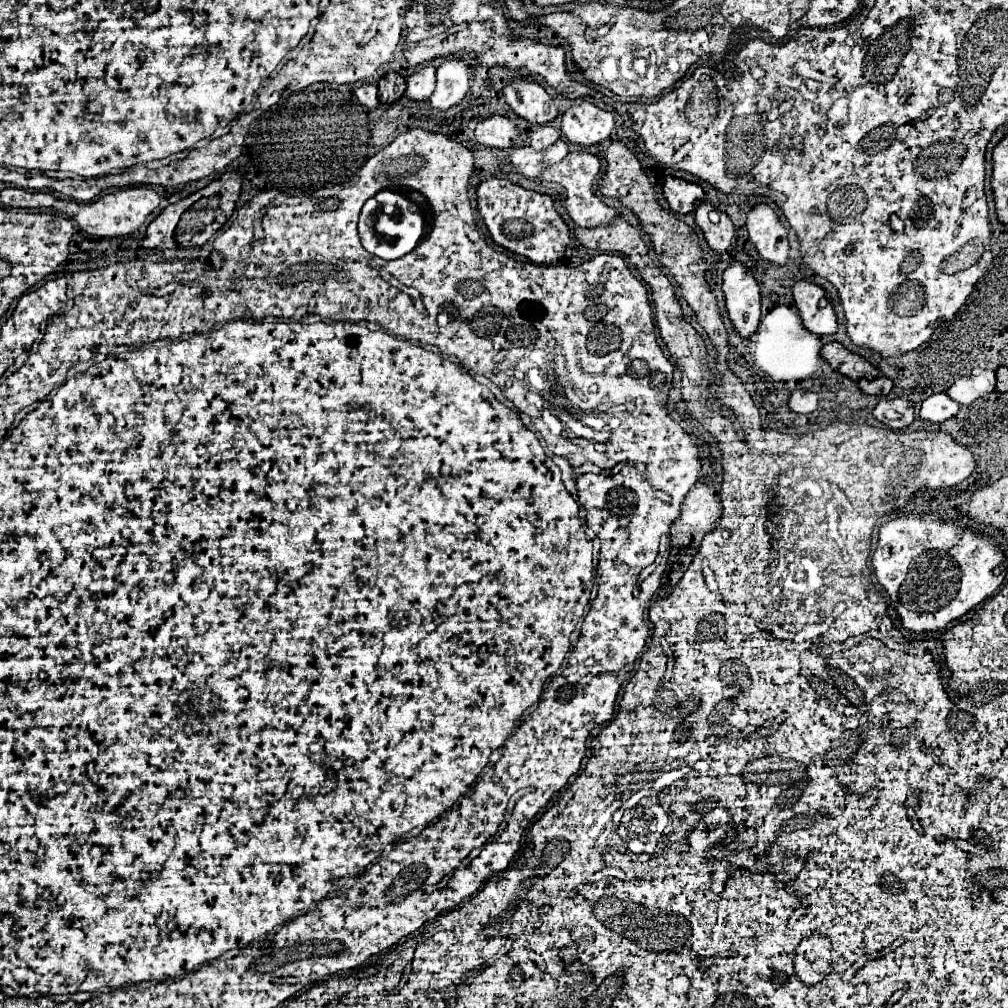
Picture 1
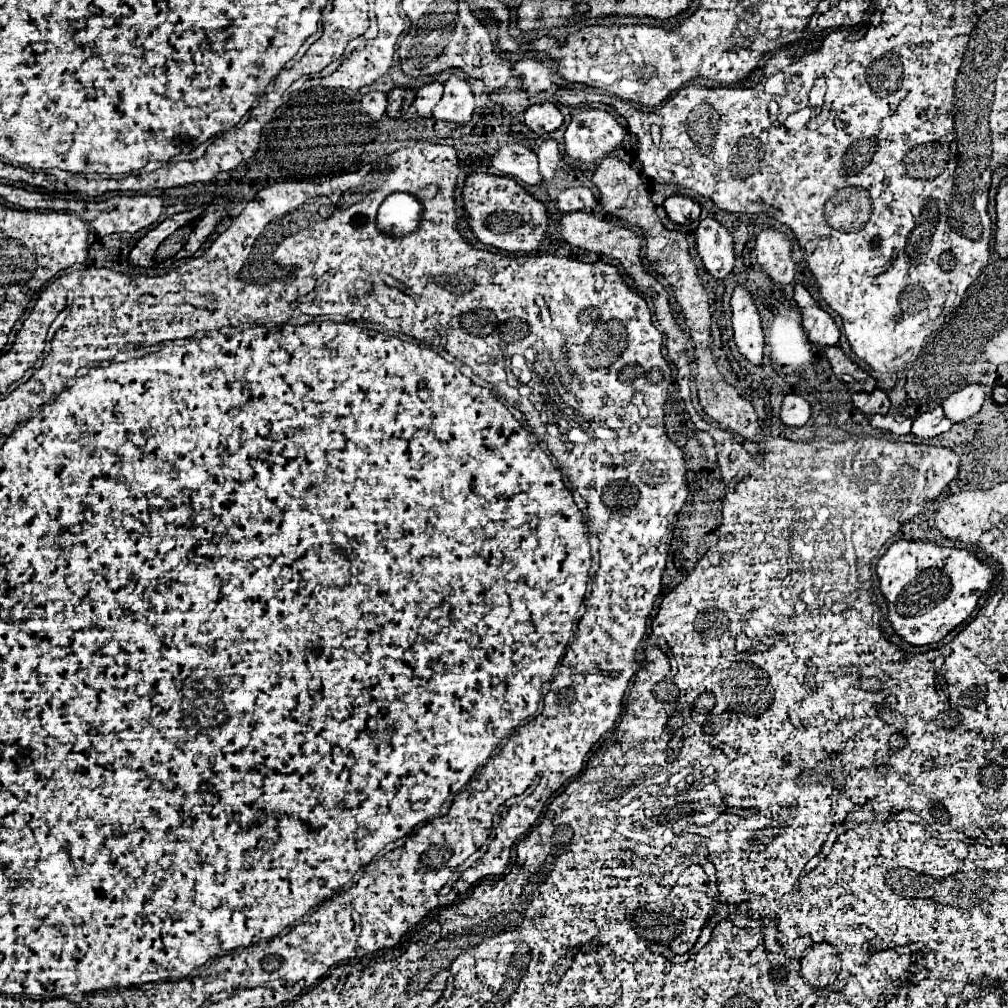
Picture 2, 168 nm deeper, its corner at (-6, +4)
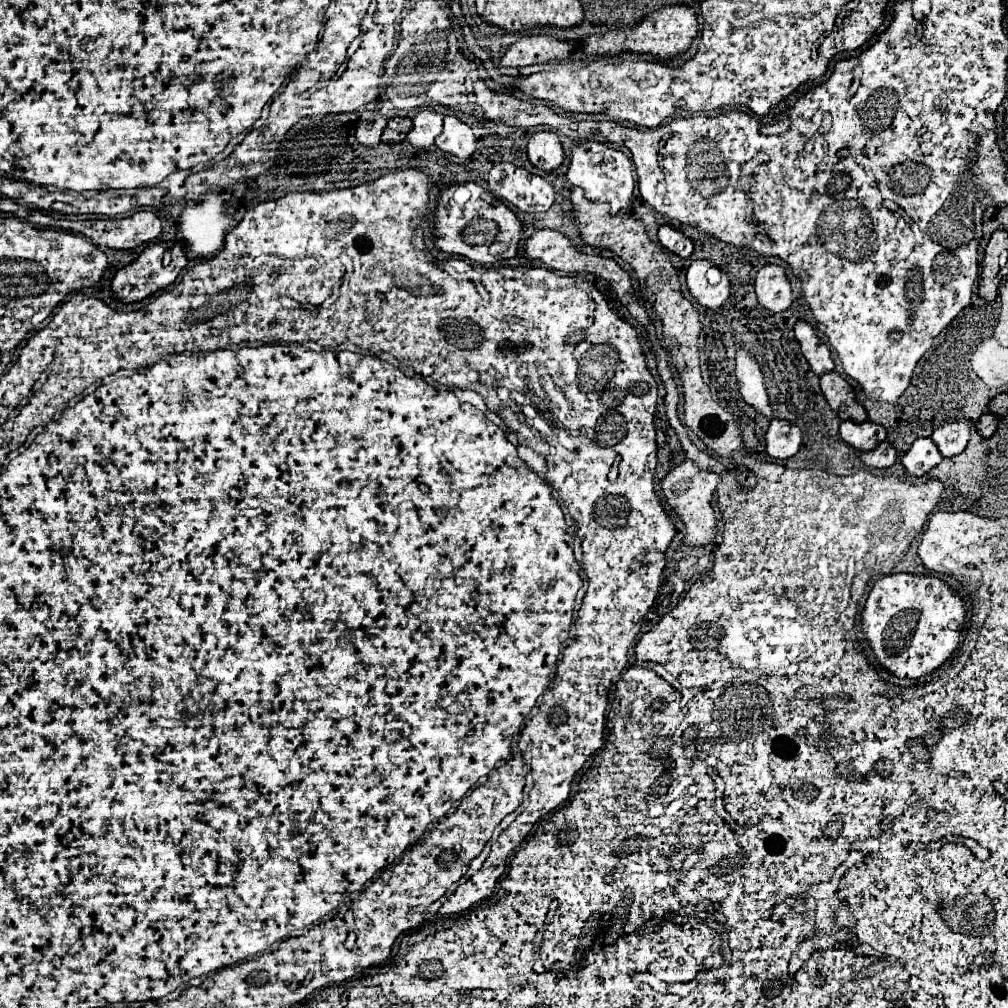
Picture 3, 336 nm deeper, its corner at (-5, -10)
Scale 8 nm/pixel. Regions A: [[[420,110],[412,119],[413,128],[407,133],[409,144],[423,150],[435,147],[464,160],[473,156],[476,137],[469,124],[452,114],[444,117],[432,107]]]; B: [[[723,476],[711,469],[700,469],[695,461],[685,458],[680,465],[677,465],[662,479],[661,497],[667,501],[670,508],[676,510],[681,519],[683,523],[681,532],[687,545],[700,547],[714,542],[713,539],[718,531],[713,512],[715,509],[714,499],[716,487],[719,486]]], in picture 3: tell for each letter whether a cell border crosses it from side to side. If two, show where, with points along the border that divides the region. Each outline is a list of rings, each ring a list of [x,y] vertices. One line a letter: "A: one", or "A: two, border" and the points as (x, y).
A: two, border (444, 117), (442, 130), (435, 137), (434, 146)
B: one

